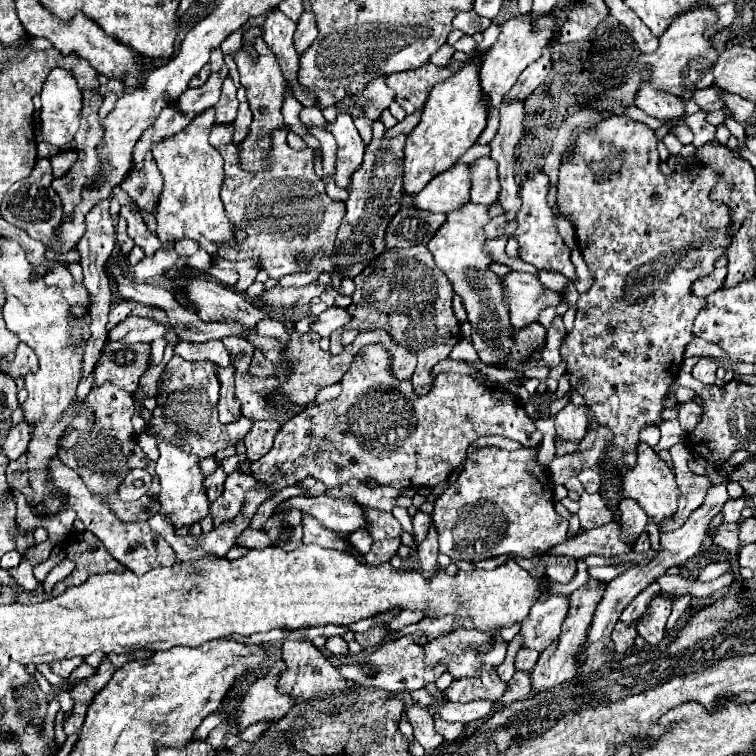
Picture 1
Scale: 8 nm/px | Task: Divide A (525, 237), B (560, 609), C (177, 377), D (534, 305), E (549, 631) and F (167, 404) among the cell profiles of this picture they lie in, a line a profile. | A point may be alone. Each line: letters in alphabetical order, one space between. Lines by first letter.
A
B E
C F
D

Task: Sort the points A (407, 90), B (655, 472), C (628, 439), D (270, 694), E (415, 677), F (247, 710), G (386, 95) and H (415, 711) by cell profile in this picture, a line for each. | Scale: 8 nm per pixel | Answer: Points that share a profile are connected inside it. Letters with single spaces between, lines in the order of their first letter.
A
B
C
D F
E
G
H

